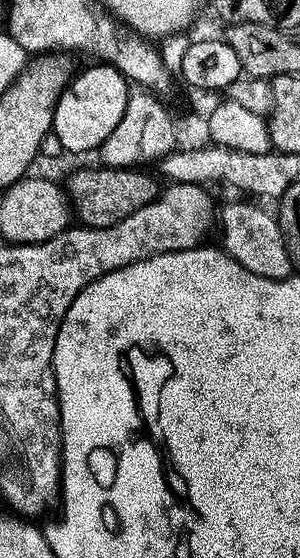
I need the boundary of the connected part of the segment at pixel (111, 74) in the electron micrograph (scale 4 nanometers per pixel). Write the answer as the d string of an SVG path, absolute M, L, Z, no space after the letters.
M96 64L80 79L73 81L65 90L56 106L56 115L52 129L54 137L60 141L62 148L69 155L88 154L99 151L100 147L110 140L114 128L122 124L122 116L126 116L130 83L114 66Z

